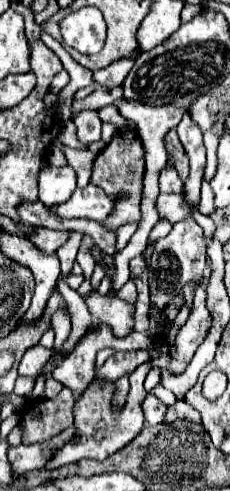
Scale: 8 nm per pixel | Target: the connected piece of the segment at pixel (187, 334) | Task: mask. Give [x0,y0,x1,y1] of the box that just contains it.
[170,277,212,373]

